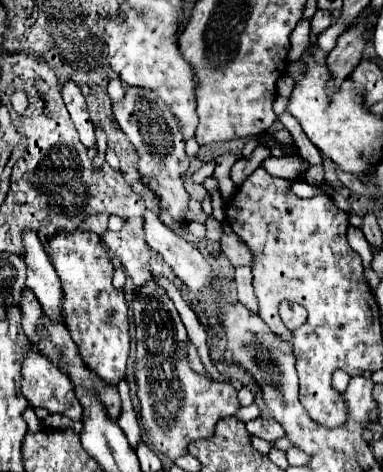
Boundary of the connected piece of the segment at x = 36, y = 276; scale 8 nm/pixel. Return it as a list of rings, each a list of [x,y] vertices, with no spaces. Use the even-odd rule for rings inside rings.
[[[24,230],[22,244],[24,244],[24,262],[26,262],[26,288],[30,288],[36,294],[36,298],[44,306],[44,312],[50,318],[62,320],[60,282],[40,238],[34,234],[34,230]]]

